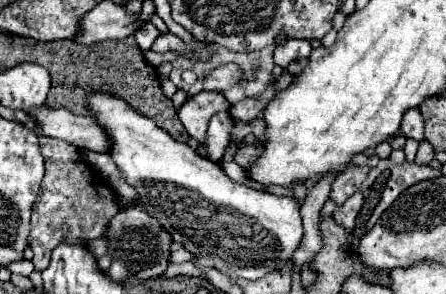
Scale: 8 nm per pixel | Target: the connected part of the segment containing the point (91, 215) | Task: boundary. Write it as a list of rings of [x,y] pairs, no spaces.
[[[37,135],[41,153],[45,157],[45,177],[41,183],[41,191],[31,211],[31,237],[29,247],[33,249],[35,269],[45,271],[49,265],[51,251],[59,245],[61,239],[77,241],[77,239],[99,239],[105,231],[113,213],[117,213],[117,195],[105,183],[93,183],[95,173],[85,165],[79,157],[79,149],[67,141]]]

